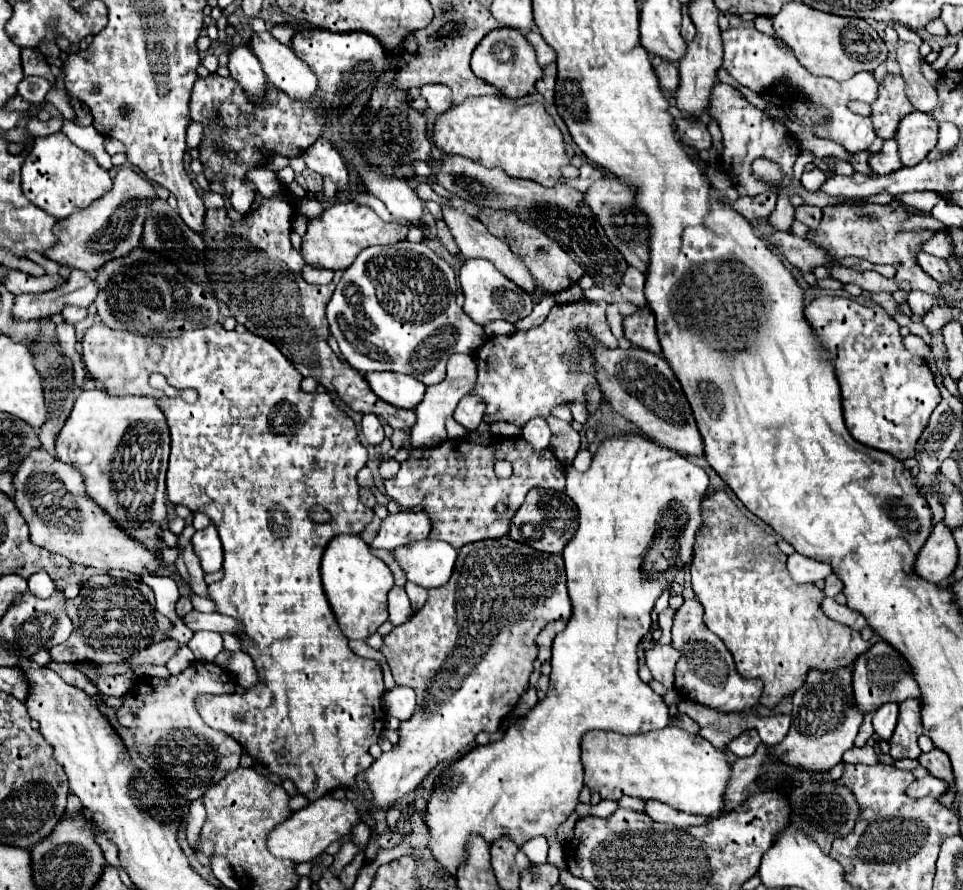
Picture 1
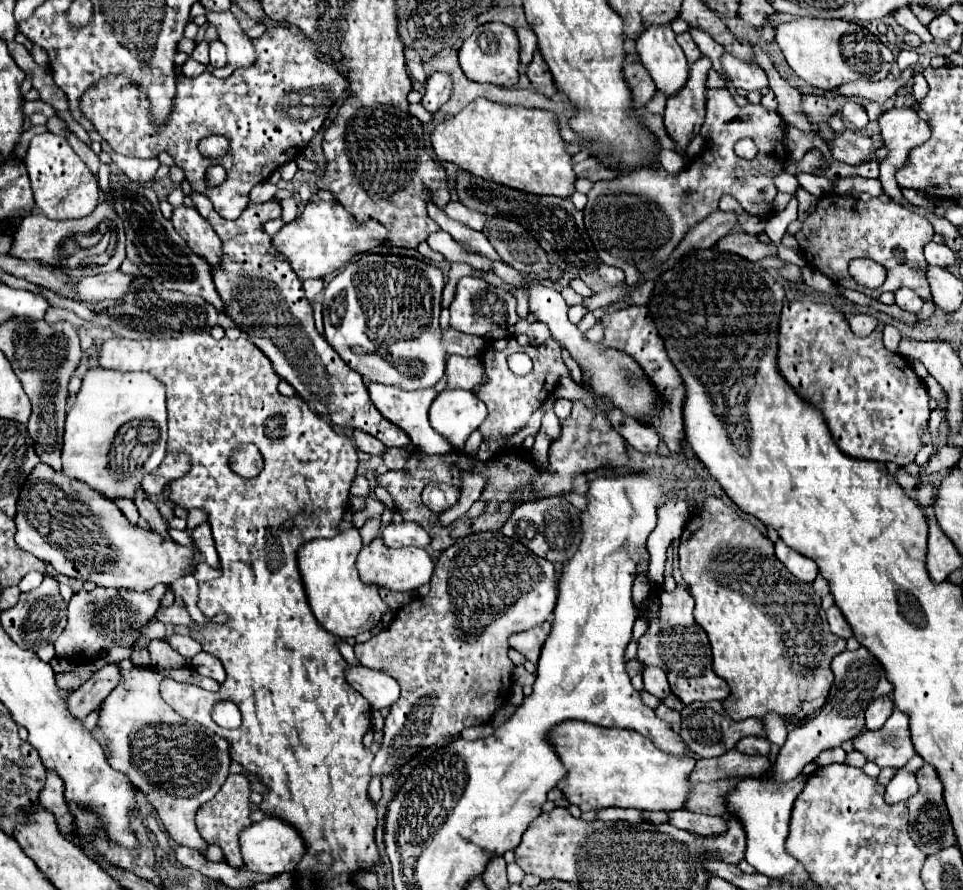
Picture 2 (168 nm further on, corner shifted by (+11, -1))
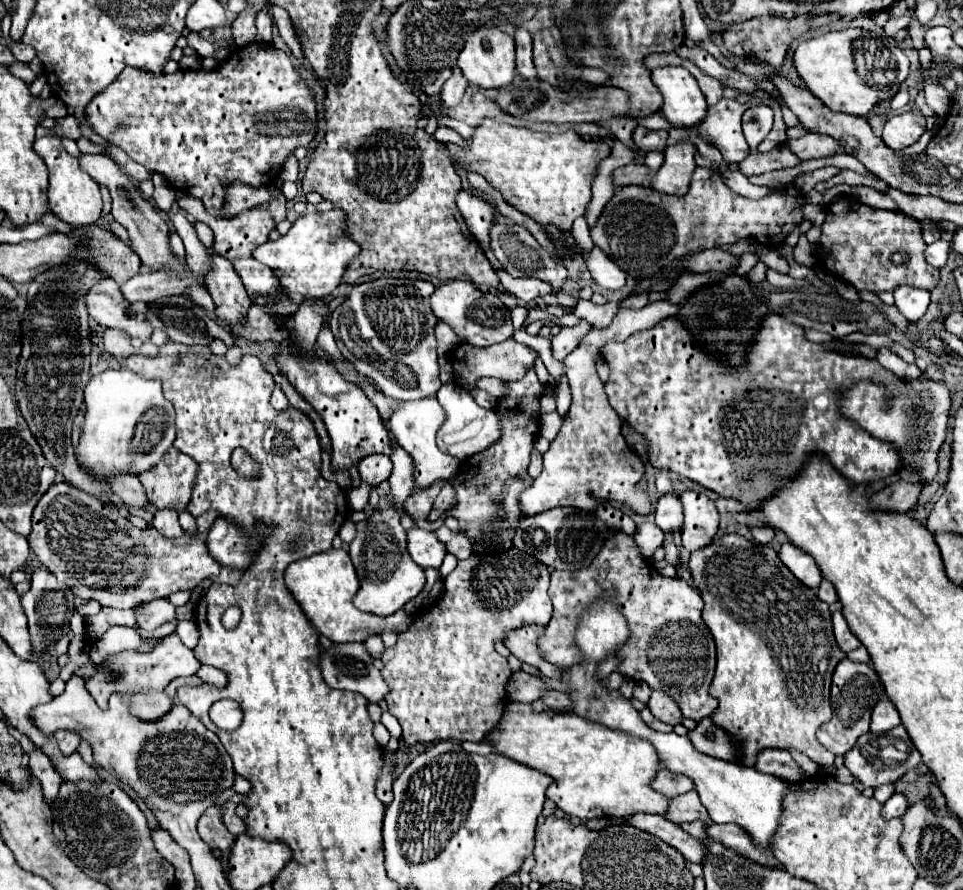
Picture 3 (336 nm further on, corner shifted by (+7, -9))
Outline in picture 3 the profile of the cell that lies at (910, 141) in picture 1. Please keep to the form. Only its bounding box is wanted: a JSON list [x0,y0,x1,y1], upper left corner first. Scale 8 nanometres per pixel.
[881,111,927,151]

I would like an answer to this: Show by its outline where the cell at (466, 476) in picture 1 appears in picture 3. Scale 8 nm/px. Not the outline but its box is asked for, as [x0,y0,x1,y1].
[428,481,457,521]

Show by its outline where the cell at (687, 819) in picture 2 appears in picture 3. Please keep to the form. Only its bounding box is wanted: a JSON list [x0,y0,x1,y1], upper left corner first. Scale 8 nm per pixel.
[705,823,781,867]

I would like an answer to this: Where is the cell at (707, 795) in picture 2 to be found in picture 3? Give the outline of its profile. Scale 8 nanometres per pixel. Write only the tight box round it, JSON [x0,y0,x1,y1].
[665,791,711,823]

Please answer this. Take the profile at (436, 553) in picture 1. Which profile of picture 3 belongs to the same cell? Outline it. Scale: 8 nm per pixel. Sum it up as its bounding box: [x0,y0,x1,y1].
[351,497,425,615]

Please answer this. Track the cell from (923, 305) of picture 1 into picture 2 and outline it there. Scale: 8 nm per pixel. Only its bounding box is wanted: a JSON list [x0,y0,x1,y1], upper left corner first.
[895,287,923,313]

